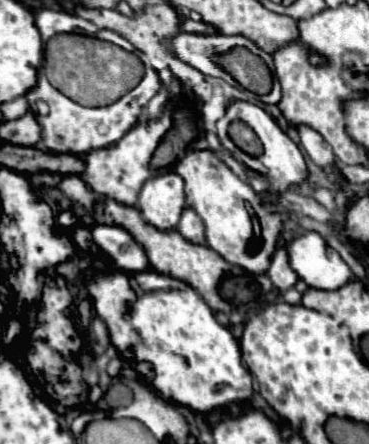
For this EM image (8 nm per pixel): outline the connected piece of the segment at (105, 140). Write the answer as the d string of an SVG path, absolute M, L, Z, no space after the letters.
M146 68L144 76L137 88L133 88L125 94L121 100L109 104L109 106L99 106L99 108L87 108L77 102L73 102L56 88L54 88L45 76L38 77L37 84L25 94L29 100L29 106L43 130L43 142L51 152L57 154L87 154L89 150L95 148L105 148L115 144L117 140L123 138L123 134L139 120L143 108L147 102L161 89L161 80L158 72L153 68Z

